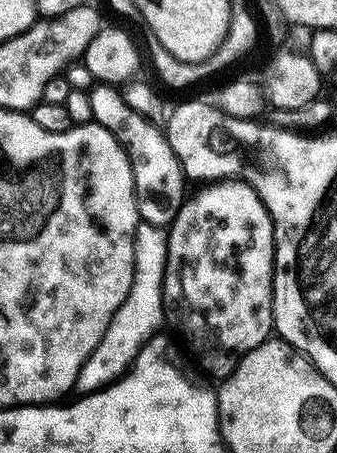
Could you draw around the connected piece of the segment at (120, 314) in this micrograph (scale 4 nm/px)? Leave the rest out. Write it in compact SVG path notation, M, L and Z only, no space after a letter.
M138 221L133 237L131 292L127 292L127 300L119 304L107 332L103 332L103 340L99 340L95 352L91 352L79 372L76 389L81 390L82 395L91 394L94 390L104 390L110 382L122 377L137 359L141 349L162 329L161 322L163 326L166 321L163 284L168 251L169 236L166 227Z

